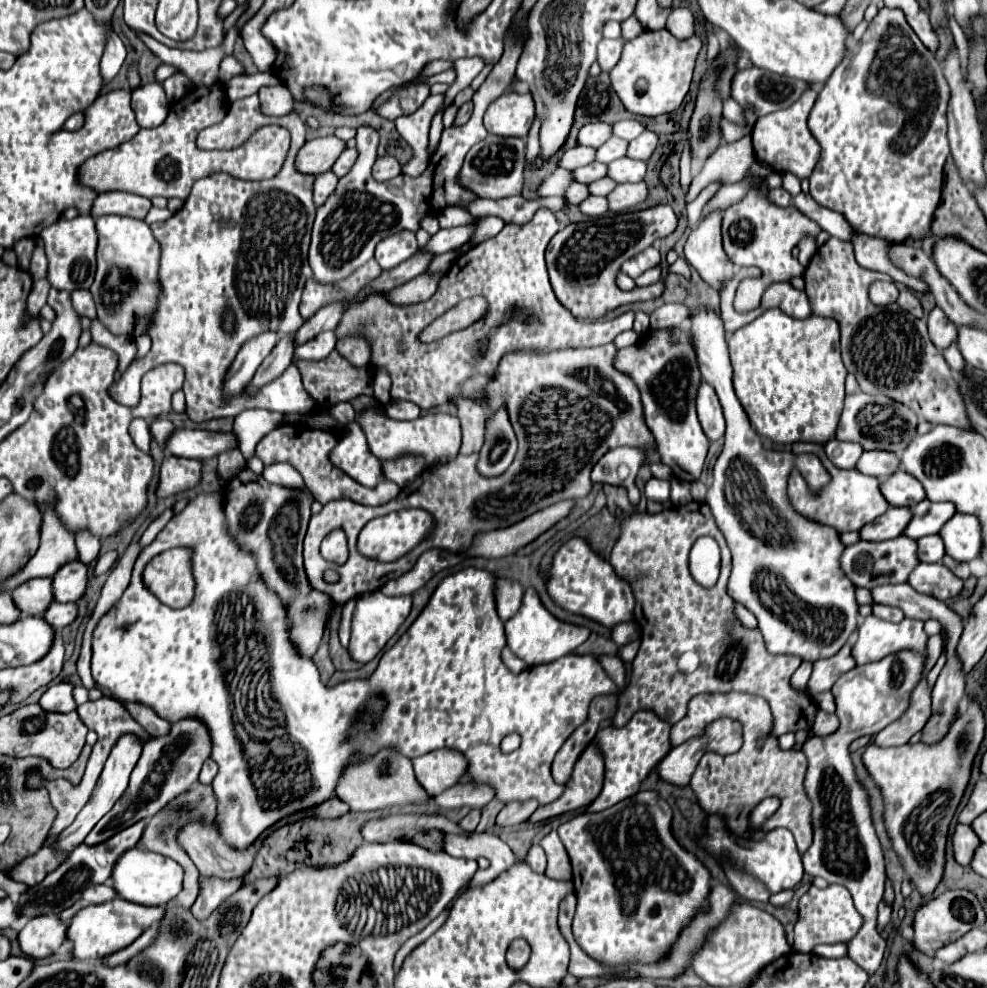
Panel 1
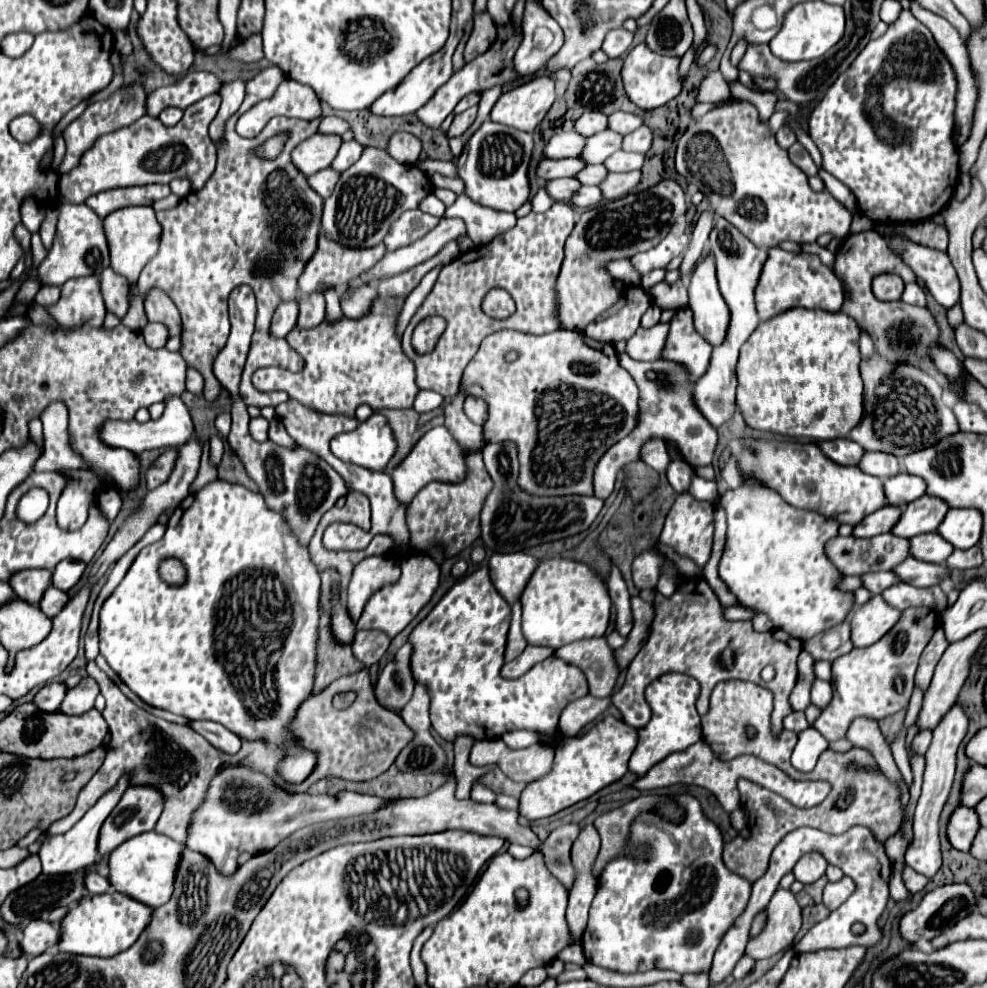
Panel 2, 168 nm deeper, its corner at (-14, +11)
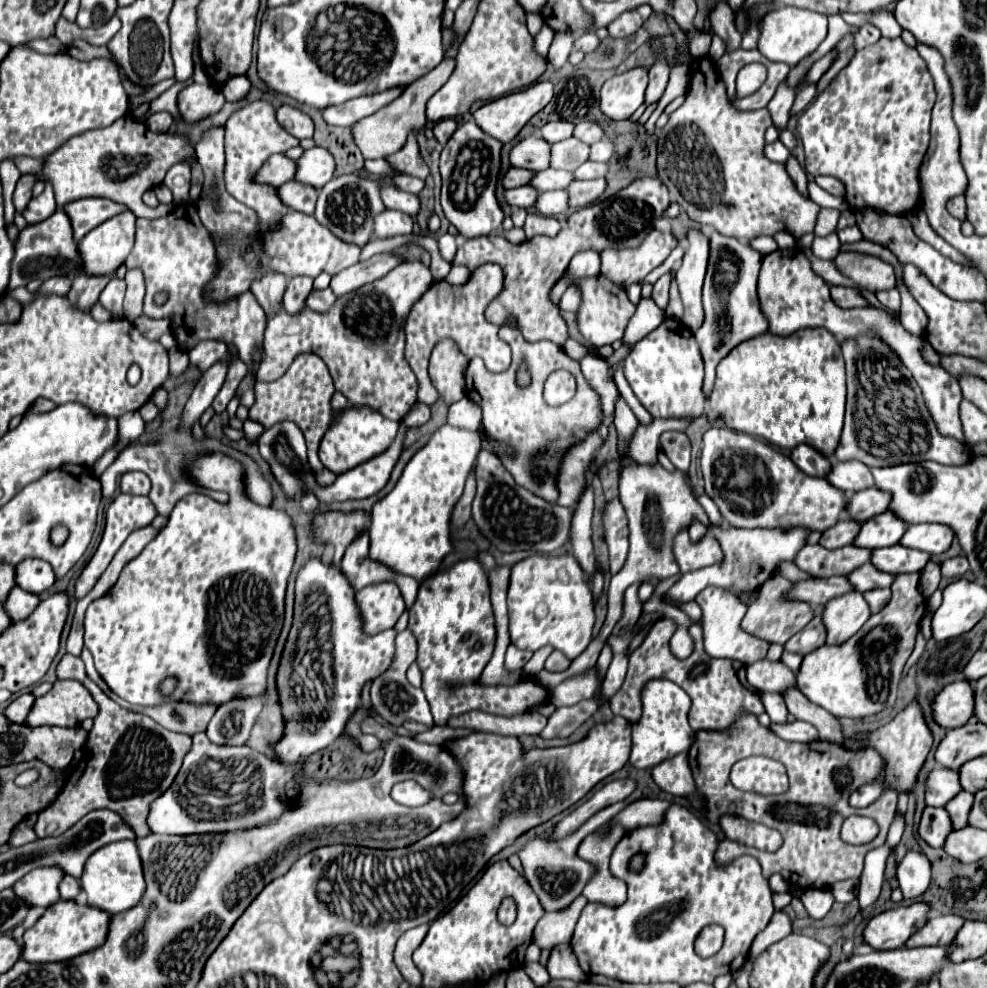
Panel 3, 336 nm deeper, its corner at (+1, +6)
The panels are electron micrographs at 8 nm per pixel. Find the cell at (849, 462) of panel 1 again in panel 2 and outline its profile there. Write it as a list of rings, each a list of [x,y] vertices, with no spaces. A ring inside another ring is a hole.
[[[837,438],[831,442],[819,442],[821,450],[827,458],[831,458],[837,464],[845,466],[857,466],[859,458],[863,458],[863,448],[857,442],[851,442],[849,438]]]

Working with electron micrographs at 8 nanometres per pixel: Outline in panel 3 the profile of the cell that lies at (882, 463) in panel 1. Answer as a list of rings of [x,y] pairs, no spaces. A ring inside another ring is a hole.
[[[858,461],[832,463],[832,471],[826,475],[826,479],[828,479],[828,483],[832,483],[836,489],[844,491],[846,495],[874,487],[870,467],[866,467],[864,463],[858,463]]]

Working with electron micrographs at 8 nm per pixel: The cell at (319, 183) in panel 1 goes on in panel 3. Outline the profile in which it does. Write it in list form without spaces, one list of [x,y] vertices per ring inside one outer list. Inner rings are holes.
[[[288,181],[282,187],[276,189],[280,195],[280,201],[286,203],[286,207],[290,207],[292,211],[300,211],[306,215],[314,213],[316,207],[316,189],[308,187],[308,185],[300,185],[296,181]]]

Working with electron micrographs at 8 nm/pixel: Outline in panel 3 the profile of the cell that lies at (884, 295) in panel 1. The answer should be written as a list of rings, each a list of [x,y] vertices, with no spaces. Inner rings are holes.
[[[830,287],[830,297],[838,307],[866,307],[866,299],[862,299],[854,289],[846,287]]]

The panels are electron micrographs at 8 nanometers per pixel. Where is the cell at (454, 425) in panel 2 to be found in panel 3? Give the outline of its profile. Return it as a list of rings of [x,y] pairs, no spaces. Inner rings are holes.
[[[442,339],[430,357],[430,379],[440,391],[440,397],[450,405],[466,395],[464,371],[468,367],[466,355],[452,343],[452,339]]]

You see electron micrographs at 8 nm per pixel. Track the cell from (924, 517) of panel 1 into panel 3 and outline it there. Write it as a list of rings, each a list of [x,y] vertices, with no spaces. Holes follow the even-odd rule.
[[[886,511],[882,515],[864,521],[854,543],[856,547],[870,547],[870,549],[892,547],[900,541],[904,531],[906,531],[906,523],[902,523],[900,519],[896,519],[896,515]]]

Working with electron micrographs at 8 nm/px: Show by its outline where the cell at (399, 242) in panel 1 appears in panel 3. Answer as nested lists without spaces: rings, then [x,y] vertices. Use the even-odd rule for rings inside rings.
[[[386,209],[374,219],[374,231],[378,237],[394,237],[394,235],[408,235],[412,233],[412,217],[400,211]]]

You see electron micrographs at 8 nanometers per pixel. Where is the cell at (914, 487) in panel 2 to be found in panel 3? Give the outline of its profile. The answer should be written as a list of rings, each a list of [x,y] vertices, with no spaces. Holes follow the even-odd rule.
[[[872,487],[872,489],[864,489],[864,491],[858,491],[852,497],[848,497],[846,513],[850,515],[852,521],[864,523],[874,515],[884,513],[888,509],[888,503],[890,503],[890,495]]]

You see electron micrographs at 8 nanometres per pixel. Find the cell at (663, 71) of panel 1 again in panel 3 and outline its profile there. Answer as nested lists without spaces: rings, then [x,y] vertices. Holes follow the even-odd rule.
[[[642,67],[618,73],[602,85],[600,111],[612,119],[628,119],[642,103],[648,85],[648,73]]]

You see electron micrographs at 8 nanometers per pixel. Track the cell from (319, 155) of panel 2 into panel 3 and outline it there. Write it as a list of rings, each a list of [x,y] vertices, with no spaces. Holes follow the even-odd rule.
[[[272,155],[264,163],[264,167],[260,167],[260,171],[256,173],[254,183],[280,187],[280,185],[292,181],[294,173],[296,173],[296,161],[292,161],[292,159],[284,157],[284,155]]]

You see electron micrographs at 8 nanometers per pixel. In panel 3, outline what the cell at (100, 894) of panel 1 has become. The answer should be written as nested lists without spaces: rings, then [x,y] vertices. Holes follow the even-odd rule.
[[[66,875],[60,881],[60,897],[62,899],[78,899],[80,897],[80,883],[78,883],[76,877]]]

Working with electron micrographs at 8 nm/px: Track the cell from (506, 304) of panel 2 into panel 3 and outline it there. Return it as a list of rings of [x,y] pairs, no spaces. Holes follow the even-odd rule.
[[[640,177],[632,181],[628,187],[618,191],[616,195],[588,205],[580,211],[574,211],[568,217],[568,223],[556,237],[532,237],[520,245],[510,243],[504,237],[478,237],[462,241],[458,253],[454,257],[456,265],[466,265],[470,271],[484,263],[496,263],[504,271],[504,291],[488,305],[486,319],[498,327],[506,325],[510,319],[516,321],[524,339],[542,341],[548,339],[556,345],[562,345],[568,339],[566,323],[560,317],[560,307],[550,303],[550,289],[562,277],[570,259],[584,249],[604,251],[606,247],[638,247],[642,239],[654,229],[654,221],[662,217],[662,213],[670,205],[670,193],[656,177]]]

